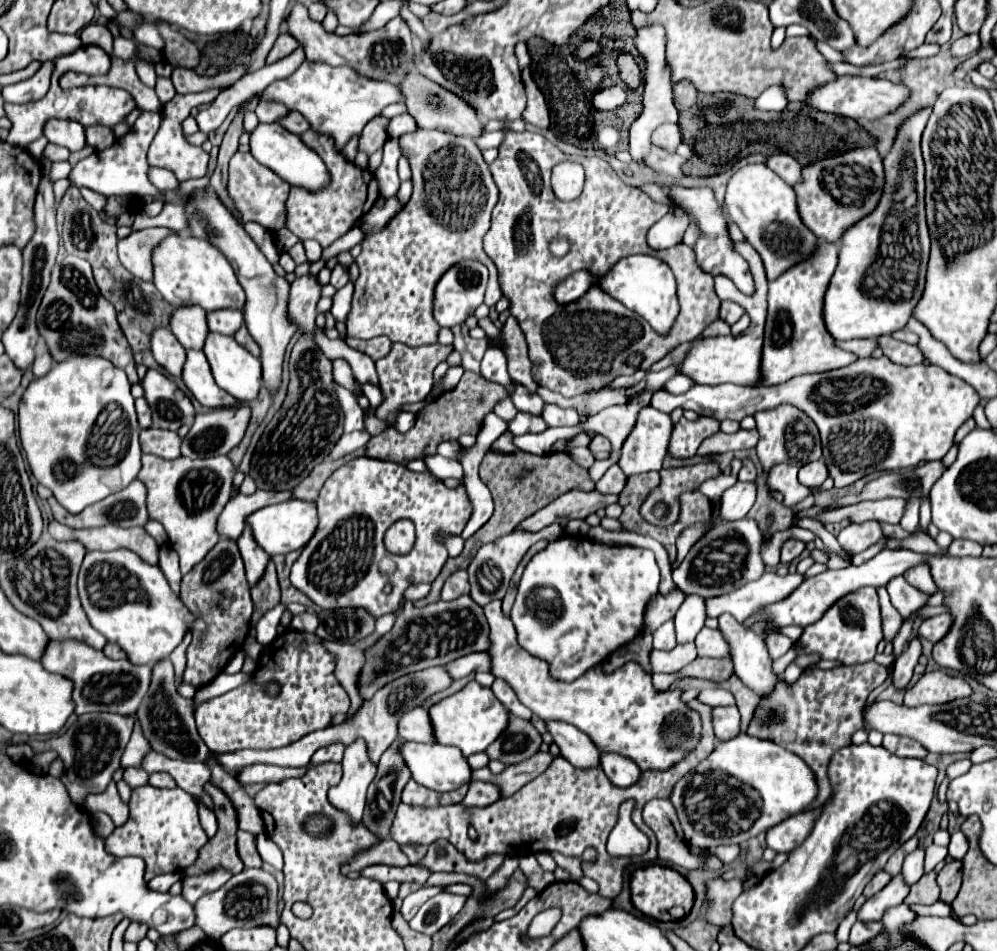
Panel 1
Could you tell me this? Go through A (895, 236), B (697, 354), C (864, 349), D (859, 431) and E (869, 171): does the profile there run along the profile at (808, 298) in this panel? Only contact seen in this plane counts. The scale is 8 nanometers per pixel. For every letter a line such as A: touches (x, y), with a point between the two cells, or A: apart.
A: touches (824, 297)
B: touches (763, 334)
C: touches (846, 350)
D: touches (810, 373)
E: touches (830, 242)

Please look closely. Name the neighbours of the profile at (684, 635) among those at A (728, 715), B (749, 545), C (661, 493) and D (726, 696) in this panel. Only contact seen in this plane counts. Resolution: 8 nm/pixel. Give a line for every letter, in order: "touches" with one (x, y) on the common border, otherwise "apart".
A: apart
B: touches (695, 595)
C: apart
D: apart

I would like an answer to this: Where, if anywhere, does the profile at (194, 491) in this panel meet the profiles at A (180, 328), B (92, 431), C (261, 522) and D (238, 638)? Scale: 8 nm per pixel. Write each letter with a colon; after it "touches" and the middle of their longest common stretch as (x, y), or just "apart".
A: apart
B: touches (141, 465)
C: apart
D: touches (203, 558)

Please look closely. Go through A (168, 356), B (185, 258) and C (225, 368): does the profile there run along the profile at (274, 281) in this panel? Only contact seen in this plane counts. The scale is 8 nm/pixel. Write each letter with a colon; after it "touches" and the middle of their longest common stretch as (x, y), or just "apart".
A: apart
B: touches (225, 259)
C: touches (261, 370)

